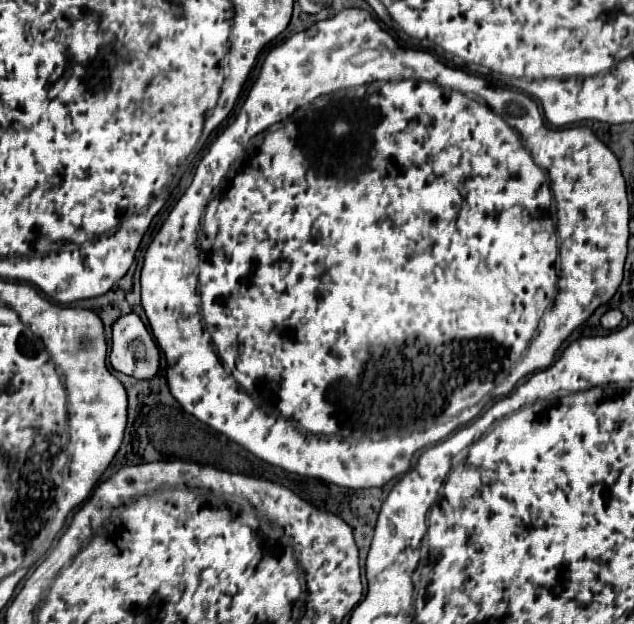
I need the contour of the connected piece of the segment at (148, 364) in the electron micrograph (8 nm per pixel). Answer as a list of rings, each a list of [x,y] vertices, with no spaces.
[[[128,313],[128,315],[120,315],[114,323],[112,323],[112,349],[110,349],[110,363],[116,371],[126,373],[126,375],[134,375],[136,379],[146,379],[146,377],[154,377],[158,373],[158,365],[160,365],[160,351],[158,345],[154,343],[152,335],[148,333],[146,325],[142,323],[142,319],[136,313]]]

